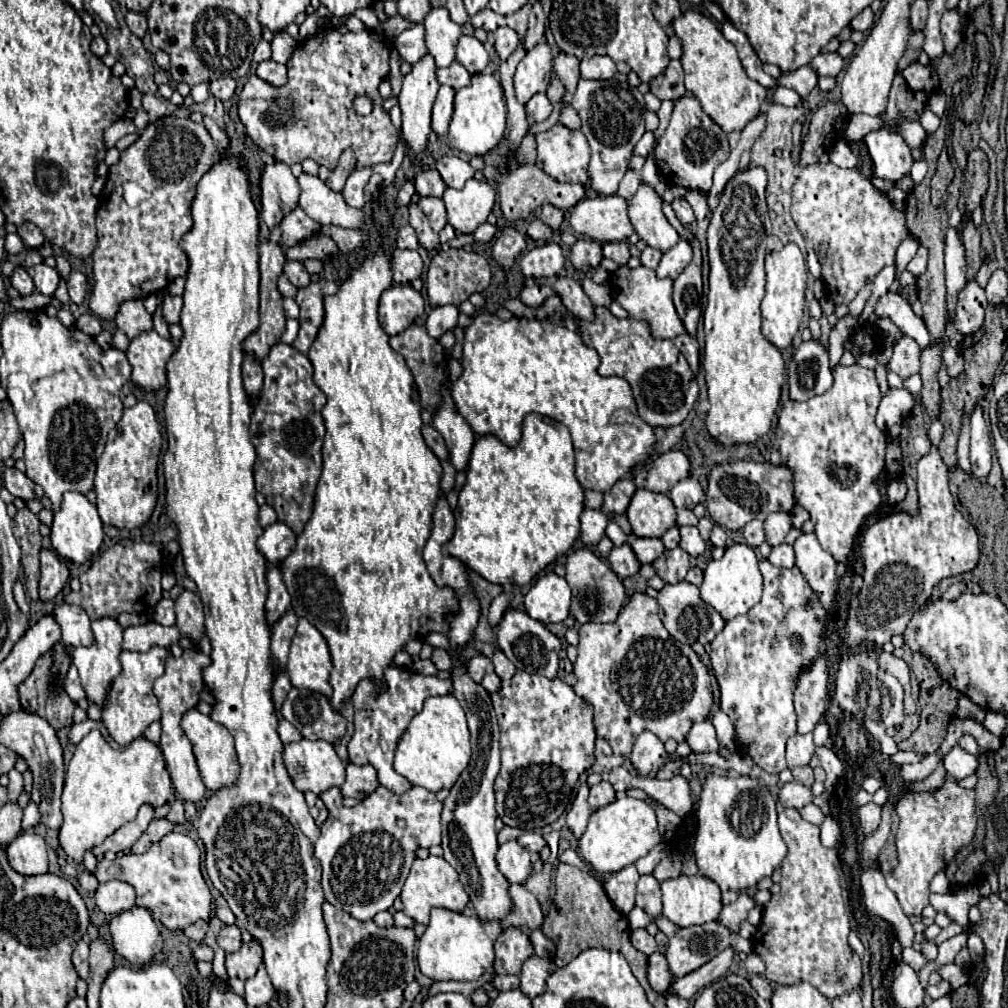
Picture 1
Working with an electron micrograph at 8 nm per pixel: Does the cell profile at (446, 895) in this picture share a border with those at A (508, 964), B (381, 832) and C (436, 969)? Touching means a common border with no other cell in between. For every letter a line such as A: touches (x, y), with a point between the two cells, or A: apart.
A: apart
B: touches (406, 876)
C: touches (446, 909)

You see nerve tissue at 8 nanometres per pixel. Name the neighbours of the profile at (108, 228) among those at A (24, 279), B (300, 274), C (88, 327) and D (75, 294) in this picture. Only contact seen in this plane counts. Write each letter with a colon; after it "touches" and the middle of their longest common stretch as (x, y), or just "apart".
A: apart
B: apart
C: touches (94, 313)
D: touches (89, 291)

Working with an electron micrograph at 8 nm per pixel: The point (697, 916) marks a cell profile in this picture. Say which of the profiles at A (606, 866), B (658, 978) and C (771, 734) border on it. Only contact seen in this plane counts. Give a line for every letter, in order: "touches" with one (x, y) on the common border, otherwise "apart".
A: apart
B: apart
C: apart

